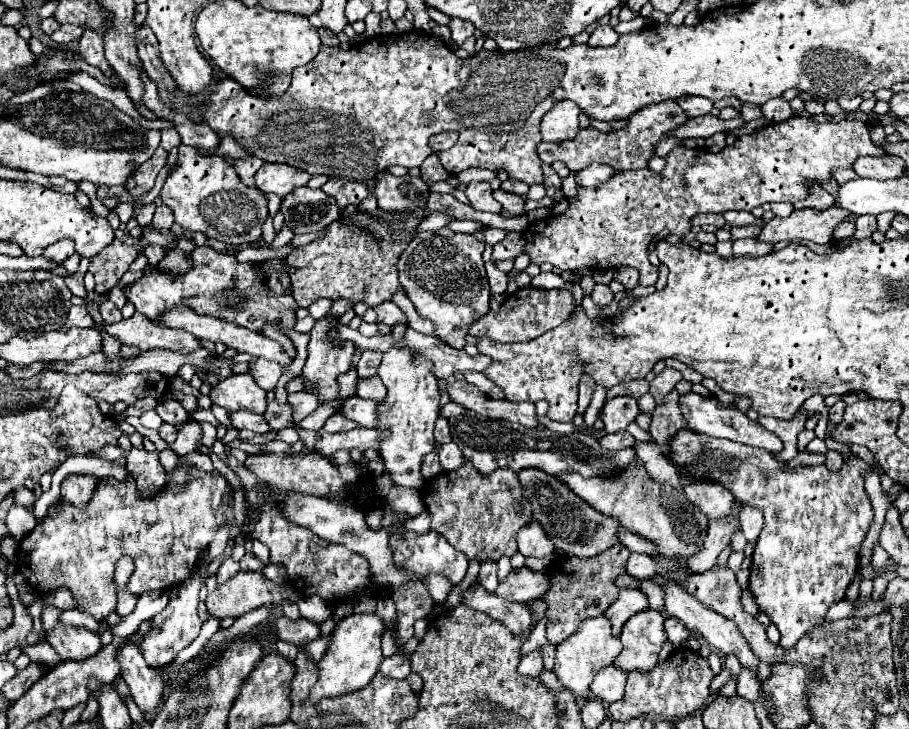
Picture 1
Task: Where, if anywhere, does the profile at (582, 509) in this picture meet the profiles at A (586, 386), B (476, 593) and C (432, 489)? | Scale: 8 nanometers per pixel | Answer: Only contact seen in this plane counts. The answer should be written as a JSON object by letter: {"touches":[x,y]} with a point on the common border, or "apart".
{"A":"apart","B":"apart","C":{"touches":[526,497]}}

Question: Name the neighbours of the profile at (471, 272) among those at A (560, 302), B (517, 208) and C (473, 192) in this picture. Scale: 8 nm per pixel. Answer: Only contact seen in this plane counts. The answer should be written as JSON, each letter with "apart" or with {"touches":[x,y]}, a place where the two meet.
{"A":{"touches":[477,319]},"B":"apart","C":"apart"}

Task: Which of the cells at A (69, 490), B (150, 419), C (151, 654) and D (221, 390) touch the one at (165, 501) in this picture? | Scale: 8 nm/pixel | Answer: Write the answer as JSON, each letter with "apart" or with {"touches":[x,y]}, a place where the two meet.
{"A":{"touches":[87,504]},"B":"apart","C":{"touches":[185,578]},"D":"apart"}

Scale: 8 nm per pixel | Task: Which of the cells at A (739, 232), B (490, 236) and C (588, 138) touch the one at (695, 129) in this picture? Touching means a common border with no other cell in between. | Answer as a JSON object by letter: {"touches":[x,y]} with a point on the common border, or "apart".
{"A":"apart","B":"apart","C":{"touches":[674,127]}}

